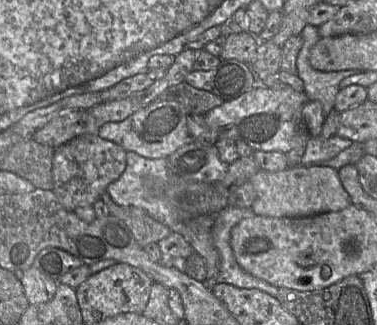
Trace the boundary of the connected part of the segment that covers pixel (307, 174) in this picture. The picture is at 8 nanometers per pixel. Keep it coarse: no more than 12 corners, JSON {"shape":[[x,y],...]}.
{"shape":[[260,169],[258,216],[307,217],[352,204],[338,171]]}

